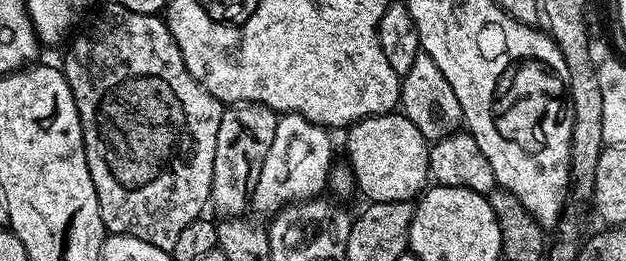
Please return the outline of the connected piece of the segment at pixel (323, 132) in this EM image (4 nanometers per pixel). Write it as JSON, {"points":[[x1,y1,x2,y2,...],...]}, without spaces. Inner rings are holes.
{"points":[[299,113,278,117,271,147,263,160,259,178,250,197,252,209,255,208,256,213,274,215,284,206,318,197,326,189,335,162,328,134,330,133,324,127,305,120]]}

